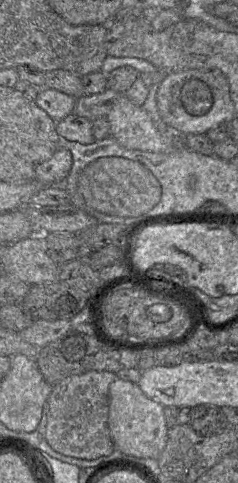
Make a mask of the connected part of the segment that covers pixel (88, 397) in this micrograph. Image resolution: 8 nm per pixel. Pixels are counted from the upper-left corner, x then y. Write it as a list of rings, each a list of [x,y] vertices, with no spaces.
[[[89,371],[69,376],[50,388],[47,399],[46,440],[52,449],[65,456],[94,460],[115,452],[108,426],[109,387],[116,373]]]

